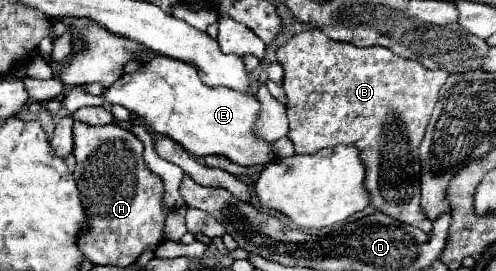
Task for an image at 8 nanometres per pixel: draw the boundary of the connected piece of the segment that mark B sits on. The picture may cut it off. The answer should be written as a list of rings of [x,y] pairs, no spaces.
[[[319,28],[293,34],[283,46],[279,46],[277,62],[285,70],[281,86],[287,96],[287,138],[291,140],[295,154],[311,154],[321,146],[355,146],[361,162],[365,164],[365,190],[369,194],[369,204],[399,222],[431,232],[431,222],[427,222],[419,206],[419,144],[429,124],[433,106],[437,104],[439,90],[449,74],[445,70],[427,70],[419,62],[401,58],[383,46],[361,48],[351,42],[331,40]]]

